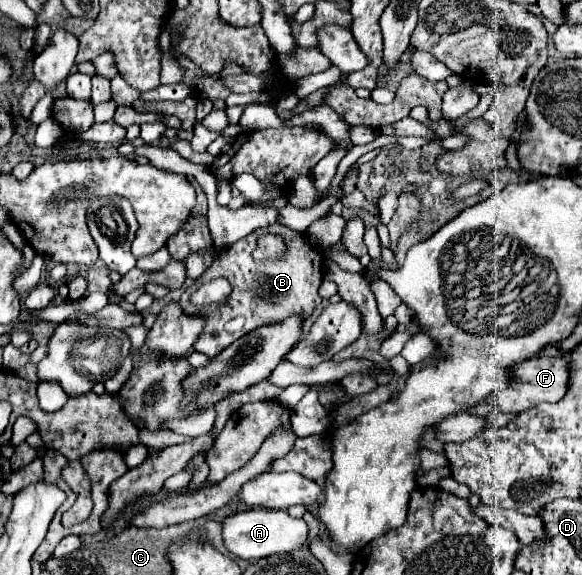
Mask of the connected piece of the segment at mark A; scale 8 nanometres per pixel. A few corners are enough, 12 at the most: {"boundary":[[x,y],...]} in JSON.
{"boundary":[[249,509],[223,521],[239,559],[297,549],[307,523],[287,511]]}

